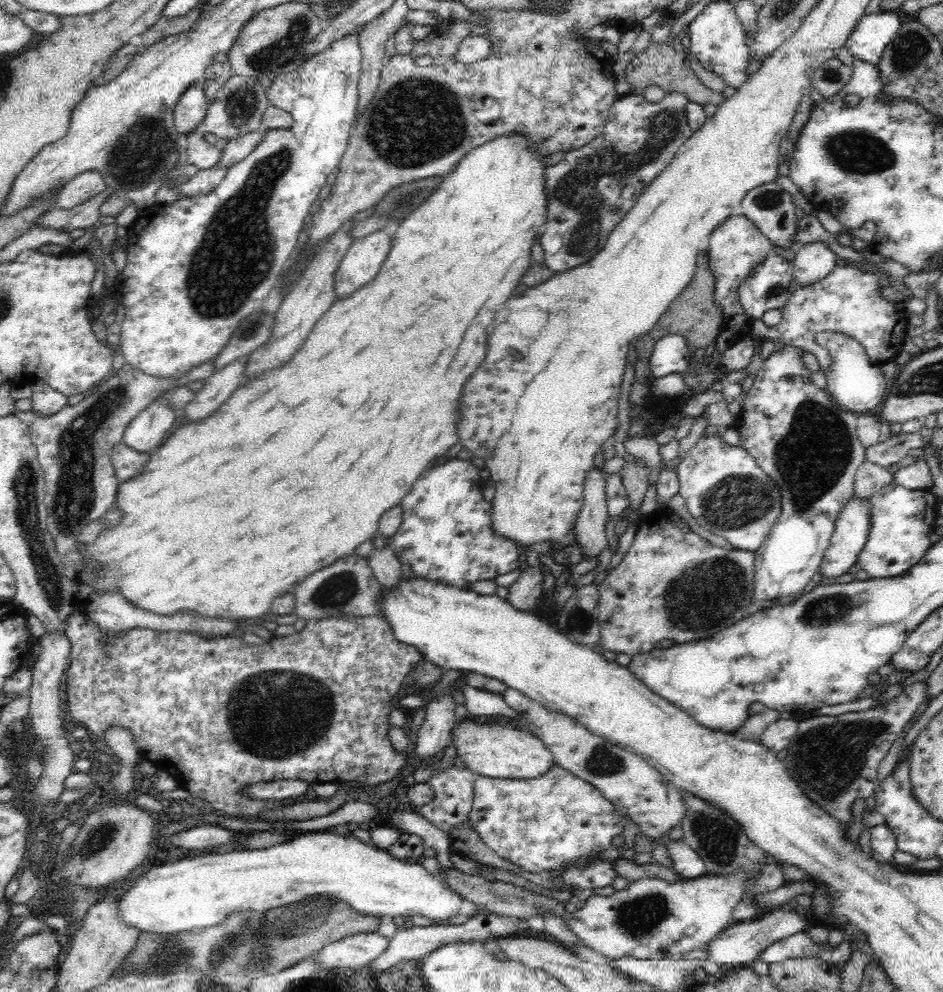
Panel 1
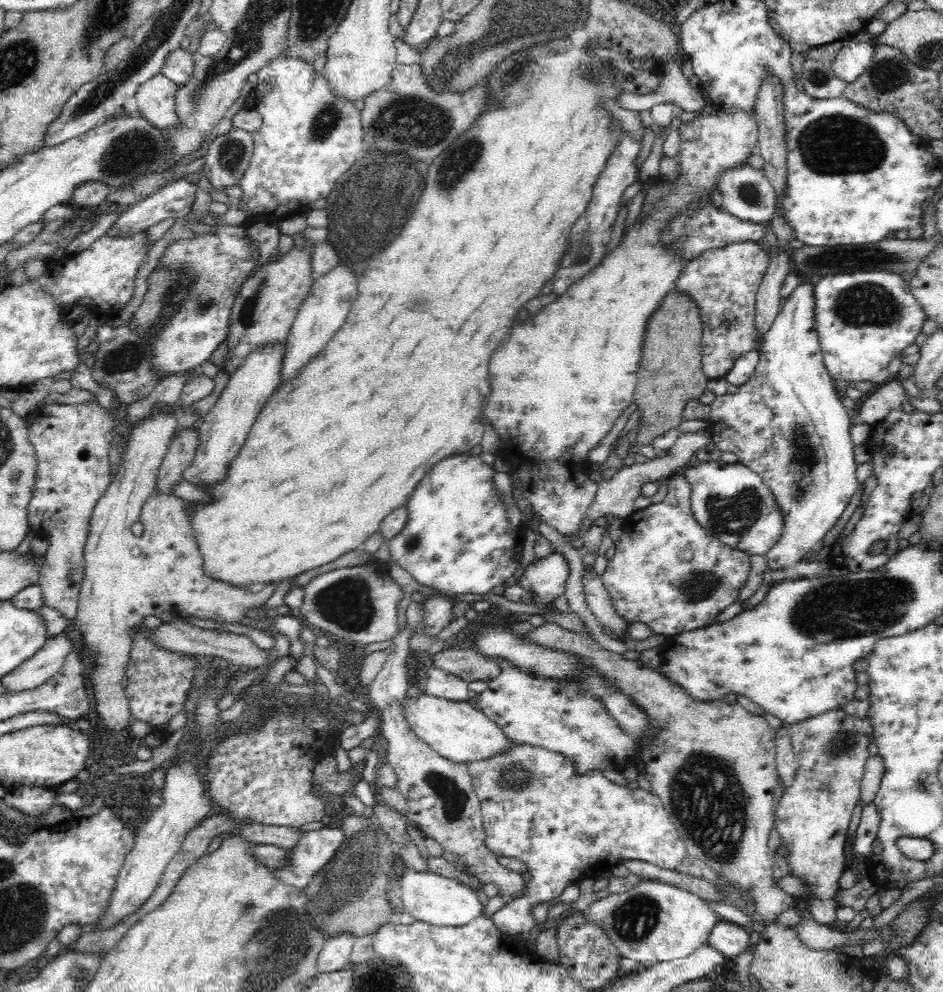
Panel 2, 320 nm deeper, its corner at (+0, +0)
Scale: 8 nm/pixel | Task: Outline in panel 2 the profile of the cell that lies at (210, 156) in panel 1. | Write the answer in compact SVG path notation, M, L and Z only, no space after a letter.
M158 72L150 80L141 82L136 90L133 97L142 120L148 121L157 129L176 124L174 92L177 90L177 84L173 80Z

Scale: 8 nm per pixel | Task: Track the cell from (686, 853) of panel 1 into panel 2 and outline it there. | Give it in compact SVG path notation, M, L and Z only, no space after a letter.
M508 740L504 750L490 758L467 762L466 766L480 801L486 847L497 857L522 860L532 878L527 883L528 893L524 897L512 900L493 914L493 921L500 932L511 936L528 934L537 926L532 917L534 905L552 901L564 892L568 884L604 876L623 861L649 862L665 870L675 870L687 856L684 840L672 826L656 793L642 787L630 789L619 785L604 777L601 770L592 769L580 774L572 759L554 750Z

